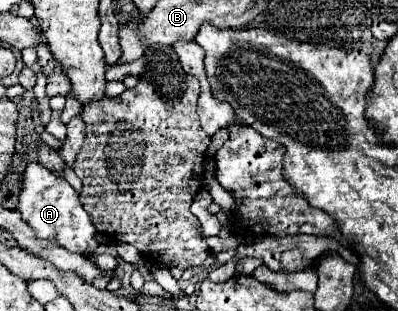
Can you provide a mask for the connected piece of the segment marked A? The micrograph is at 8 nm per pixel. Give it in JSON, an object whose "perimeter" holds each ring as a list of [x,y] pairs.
{"perimeter":[[[39,161],[29,163],[23,173],[21,185],[23,187],[19,191],[17,211],[27,221],[27,225],[35,231],[37,239],[45,239],[53,245],[65,247],[67,251],[85,255],[85,257],[97,253],[97,247],[99,247],[99,241],[95,237],[97,229],[81,205],[79,193],[57,171],[47,169]]]}

